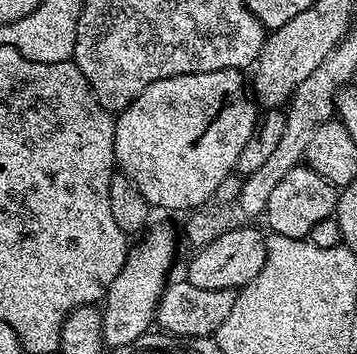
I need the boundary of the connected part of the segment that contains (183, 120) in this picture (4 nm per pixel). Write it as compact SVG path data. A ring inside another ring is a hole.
M221 70L220 72L196 72L195 74L185 74L184 76L168 76L164 80L156 80L156 84L148 84L128 108L124 108L114 119L114 161L117 169L126 174L128 180L140 190L140 195L144 196L151 208L158 206L162 210L186 210L185 212L194 212L199 208L205 207L206 202L211 197L217 195L218 189L224 180L235 173L234 165L236 160L240 160L240 152L244 144L248 144L248 136L252 136L254 126L258 123L259 107L248 89L248 82L244 79L241 70Z

